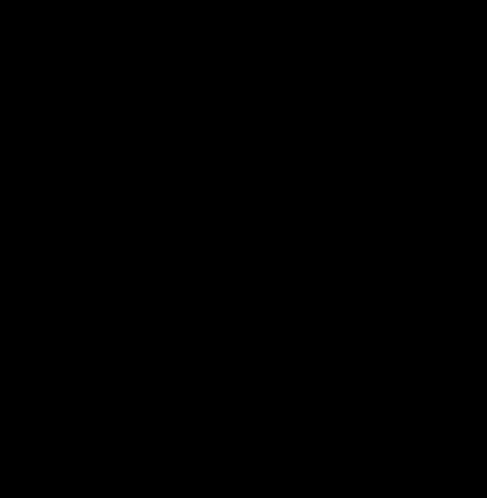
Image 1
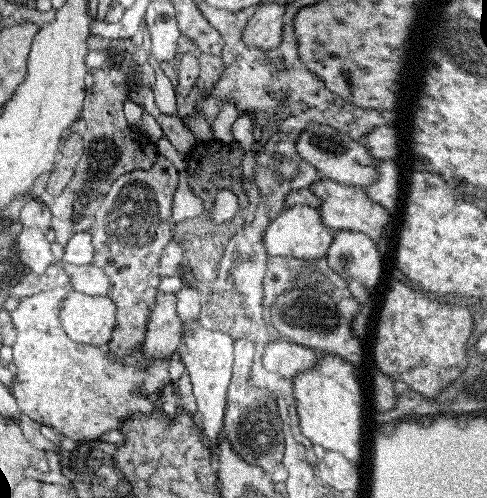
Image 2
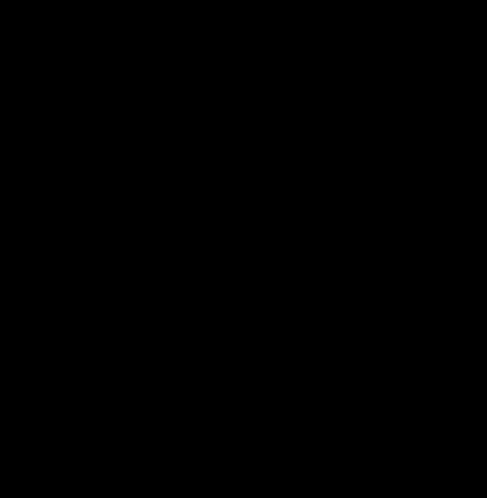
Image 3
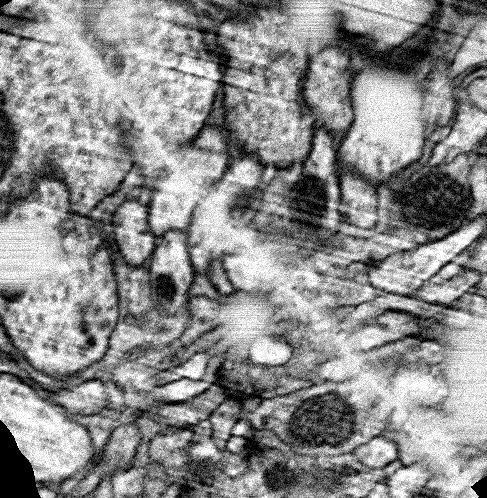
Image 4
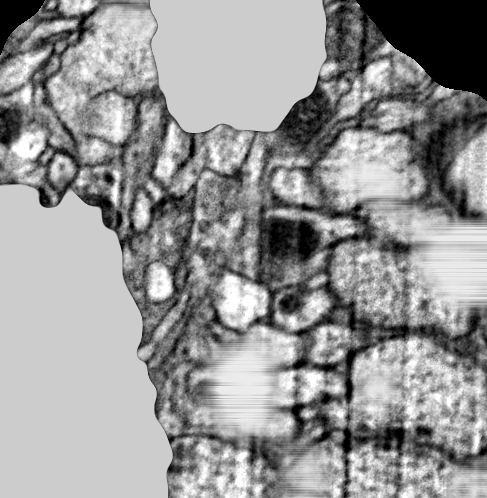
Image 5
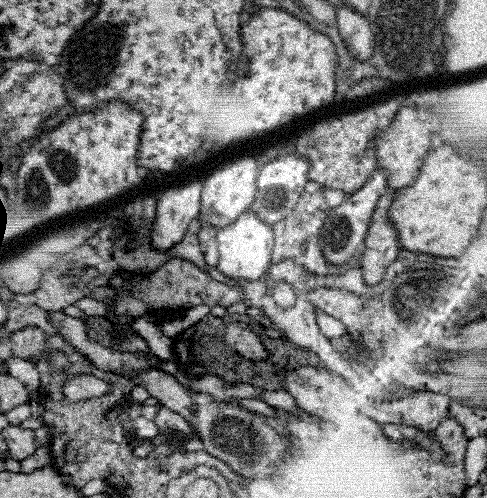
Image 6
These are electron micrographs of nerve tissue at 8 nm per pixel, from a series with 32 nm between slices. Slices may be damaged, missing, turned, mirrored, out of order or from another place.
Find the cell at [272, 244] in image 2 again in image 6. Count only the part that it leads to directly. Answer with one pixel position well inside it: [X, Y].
[245, 249]

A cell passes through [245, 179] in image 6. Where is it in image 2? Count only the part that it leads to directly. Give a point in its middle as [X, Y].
[345, 208]

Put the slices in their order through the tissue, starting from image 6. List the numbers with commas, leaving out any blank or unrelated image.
6, 4, 5, 2

